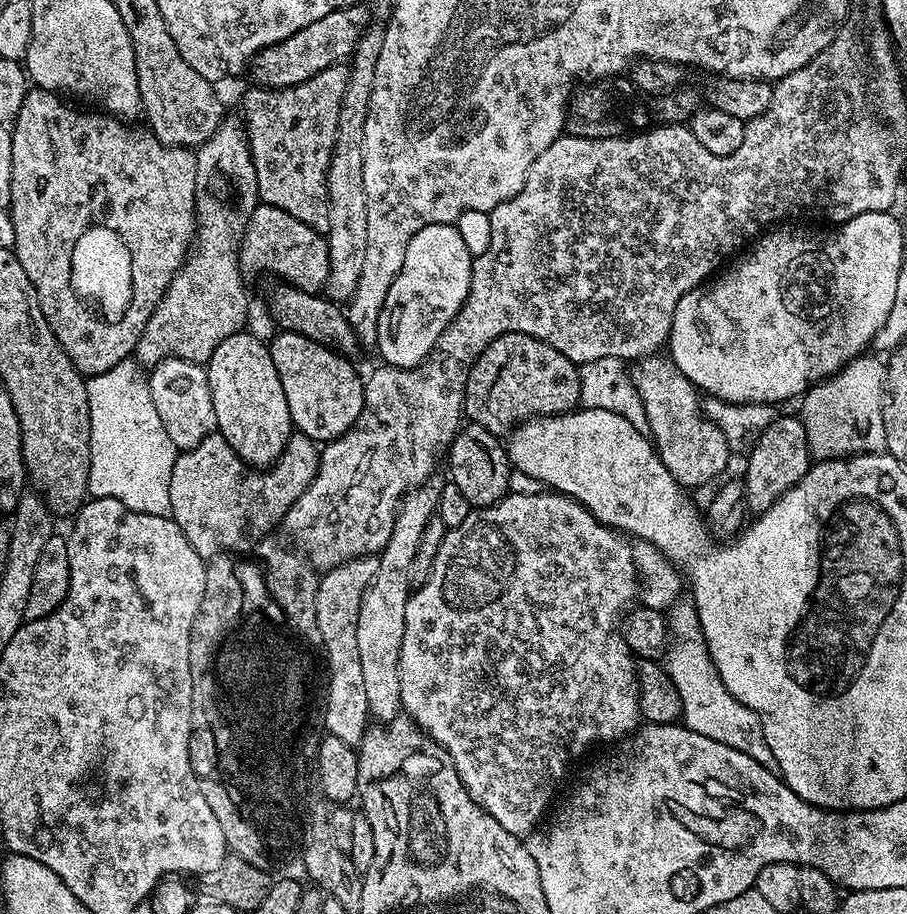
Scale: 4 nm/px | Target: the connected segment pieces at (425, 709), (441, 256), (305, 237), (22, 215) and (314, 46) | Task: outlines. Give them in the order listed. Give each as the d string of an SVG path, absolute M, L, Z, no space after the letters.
M551 490L544 491L540 494L518 494L511 493L504 496L497 504L491 504L485 508L476 508L471 514L464 519L462 526L454 526L450 528L446 535L442 538L442 546L438 546L438 554L432 563L430 574L426 578L426 582L419 585L409 595L406 602L406 626L402 630L402 648L398 654L398 682L400 683L400 707L412 719L412 721L428 735L429 738L441 744L442 747L450 754L450 758L454 762L454 766L458 770L458 774L462 778L462 782L466 786L466 790L470 794L470 798L474 798L474 802L478 802L480 807L484 809L486 814L490 814L490 818L494 818L494 822L498 822L498 826L503 826L506 830L510 830L510 834L524 838L528 833L533 831L545 819L544 811L548 808L548 803L552 800L552 795L556 792L556 787L560 784L560 779L568 772L568 767L572 764L572 759L575 756L580 756L587 750L591 744L600 744L603 740L612 740L619 742L625 736L636 731L642 723L640 714L640 691L636 685L636 666L637 661L634 659L632 652L628 648L628 643L624 641L622 631L622 614L627 613L633 607L634 601L638 596L638 573L636 570L635 560L632 557L633 545L628 544L624 540L617 529L608 527L607 524L598 522L594 518L594 514L590 514L590 510L586 510L573 500L570 496L562 496L558 492Z
M455 224L426 226L410 238L406 258L402 258L402 270L398 270L398 278L394 278L386 293L382 314L378 314L374 348L380 351L384 364L413 368L426 359L430 350L434 350L438 338L466 302L473 259Z
M260 202L250 214L240 237L240 266L245 273L269 272L277 281L291 282L296 288L319 293L328 283L328 241L321 233L298 222L286 210Z
M29 87L26 98L22 102L22 110L18 110L15 121L11 125L12 173L10 174L10 215L14 222L14 242L12 243L12 248L18 258L18 262L22 262L22 270L26 270L26 278L30 278L30 282L36 287L38 306L42 310L42 314L46 318L46 322L50 326L54 338L62 346L62 350L70 358L72 365L85 377L89 377L97 376L106 370L110 370L116 366L118 362L129 359L129 357L135 353L136 343L140 335L144 332L146 322L152 316L152 312L158 306L160 299L164 297L164 292L170 286L174 274L184 265L184 258L188 255L188 250L192 247L192 241L196 235L196 203L194 202L194 190L196 189L196 153L190 148L175 148L169 144L163 144L160 139L152 135L151 131L145 130L143 127L141 127L142 129L127 128L127 126L124 125L127 123L125 123L123 119L101 114L96 110L88 110L92 112L79 112L78 109L71 108L67 103L71 104L67 99L57 95L57 93L48 92L45 88Z
M353 2L350 6L326 14L326 18L318 18L318 22L310 22L310 26L302 26L298 34L290 34L290 38L282 38L282 42L266 46L252 59L251 83L262 88L293 88L314 78L314 74L326 70L331 64L339 64L351 57L369 23L369 9L367 12L360 2Z

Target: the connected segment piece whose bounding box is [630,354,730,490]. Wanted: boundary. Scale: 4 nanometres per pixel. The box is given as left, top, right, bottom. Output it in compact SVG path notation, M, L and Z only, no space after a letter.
M653 354L635 361L631 382L640 395L647 431L666 470L685 489L700 488L727 470L730 449L722 430L705 416L701 393L678 370L676 363L662 355Z

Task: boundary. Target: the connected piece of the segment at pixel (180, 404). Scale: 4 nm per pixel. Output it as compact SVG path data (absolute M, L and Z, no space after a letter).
M182 358L160 360L151 369L148 385L152 401L158 410L158 418L162 418L162 426L166 426L166 434L170 434L170 442L174 442L178 450L194 448L217 431L214 402L205 365Z

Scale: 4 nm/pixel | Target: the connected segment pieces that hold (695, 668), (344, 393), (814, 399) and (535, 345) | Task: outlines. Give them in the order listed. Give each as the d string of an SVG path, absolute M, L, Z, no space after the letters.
M675 603L666 619L672 641L662 663L678 690L678 698L682 698L680 715L684 727L694 730L694 734L706 734L706 738L714 738L714 742L722 742L734 750L742 750L742 754L750 754L754 762L775 769L776 759L770 746L766 746L766 734L762 734L762 722L758 722L758 714L754 714L750 706L744 706L726 690L710 658L704 637L700 634L695 604Z
M280 330L277 333L268 344L268 353L274 358L274 370L278 370L295 431L304 432L317 442L337 440L354 426L358 414L364 409L362 376L356 373L353 361L335 348L297 332Z
M861 354L844 365L835 376L813 384L804 392L798 415L806 426L806 442L813 461L839 460L866 452L885 451L887 378L888 369L879 355Z
M507 332L494 338L494 342L490 342L490 346L486 346L486 350L482 350L474 362L470 378L466 378L463 415L495 436L507 437L517 424L531 420L534 416L559 416L573 411L580 404L579 372L578 365L566 358L566 354L554 350L554 346L542 342L537 336Z

